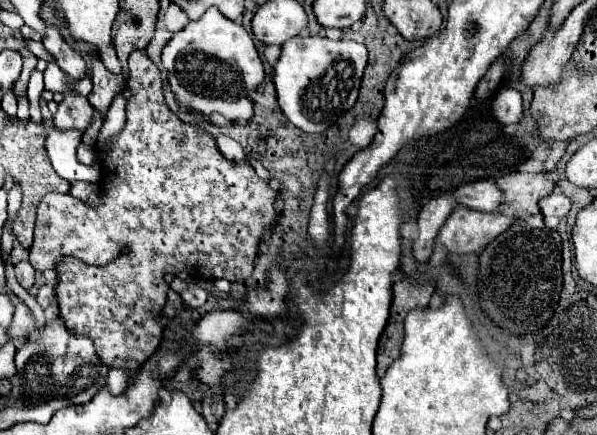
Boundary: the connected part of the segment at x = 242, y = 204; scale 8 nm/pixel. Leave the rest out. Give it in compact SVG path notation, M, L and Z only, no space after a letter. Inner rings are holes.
M135 50L129 56L127 88L131 92L127 100L127 122L123 130L109 140L107 152L99 160L103 176L99 192L101 204L97 208L84 208L84 202L69 193L45 194L37 208L35 242L29 250L29 262L39 272L53 270L61 256L73 256L85 264L101 266L115 260L117 254L127 248L141 258L167 260L167 272L187 272L195 280L247 280L253 272L259 242L271 234L277 222L273 204L279 200L279 192L273 190L267 180L261 180L247 160L227 160L209 132L181 122L167 108L161 72L145 50Z

